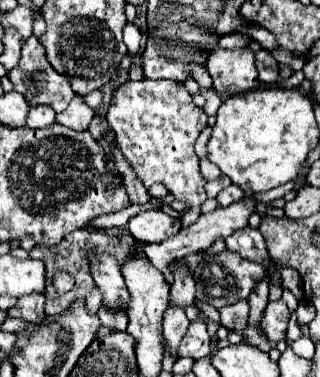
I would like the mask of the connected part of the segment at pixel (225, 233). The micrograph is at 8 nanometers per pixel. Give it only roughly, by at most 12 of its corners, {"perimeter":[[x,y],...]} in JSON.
{"perimeter":[[245,197],[201,215],[193,225],[143,251],[173,283],[171,263],[209,249],[217,237],[247,227]]}

